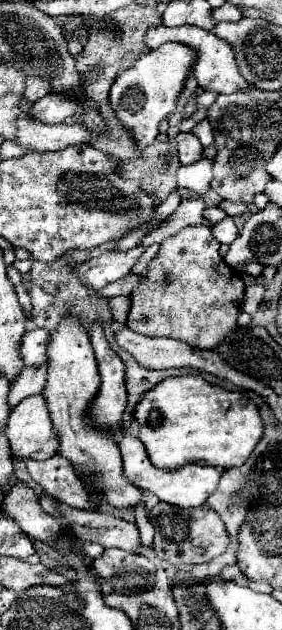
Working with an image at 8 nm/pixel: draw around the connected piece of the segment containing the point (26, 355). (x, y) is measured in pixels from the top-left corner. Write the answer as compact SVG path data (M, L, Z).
M31 329L23 337L23 361L25 365L41 365L47 361L47 329Z

